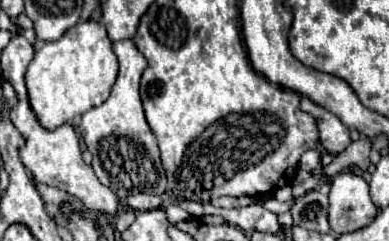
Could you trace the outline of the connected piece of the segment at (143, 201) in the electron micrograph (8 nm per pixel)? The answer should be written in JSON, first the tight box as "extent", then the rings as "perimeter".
{"extent":[127,193,161,211],"perimeter":[[[137,193],[127,199],[127,205],[135,211],[149,211],[161,207],[161,197],[157,195],[147,195],[147,193]]]}

